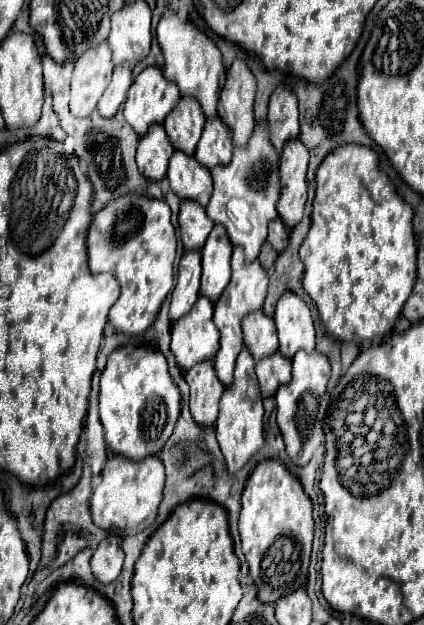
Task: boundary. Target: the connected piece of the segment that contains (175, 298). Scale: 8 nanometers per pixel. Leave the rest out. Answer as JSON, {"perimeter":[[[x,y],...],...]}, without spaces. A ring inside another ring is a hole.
{"perimeter":[[[187,251],[179,261],[177,285],[171,295],[171,305],[169,305],[171,321],[177,321],[191,311],[193,303],[199,297],[199,281],[201,281],[201,253]]]}

